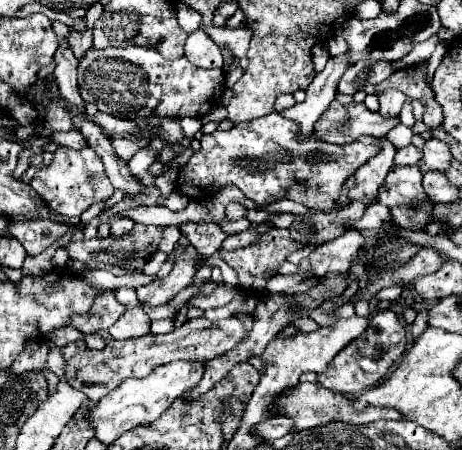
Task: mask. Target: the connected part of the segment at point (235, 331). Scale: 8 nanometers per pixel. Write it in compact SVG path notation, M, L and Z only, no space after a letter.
M204 317L190 319L188 323L176 327L168 335L144 335L138 339L124 339L124 341L110 341L104 349L86 349L76 353L70 361L66 361L66 379L68 383L86 393L88 399L98 401L108 391L116 389L128 377L146 377L152 373L154 367L166 365L178 359L186 361L210 361L216 355L230 351L236 343L244 339L244 321L238 317L222 319L222 321L208 321Z

